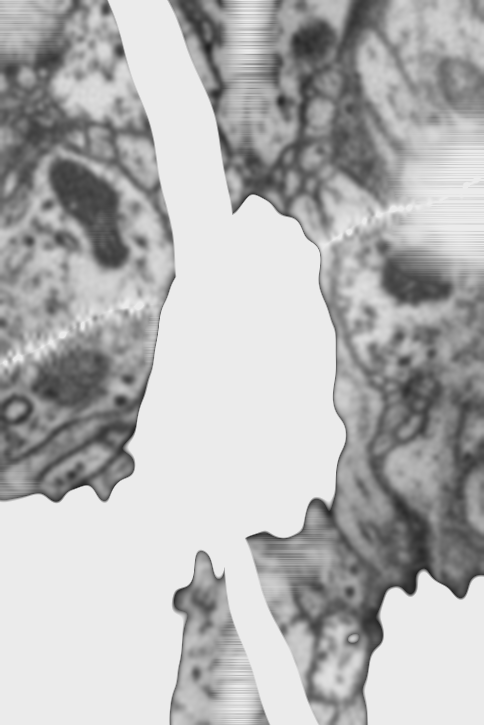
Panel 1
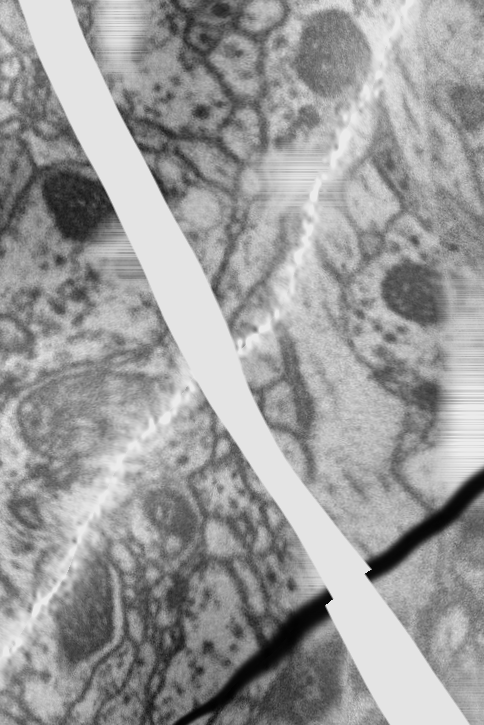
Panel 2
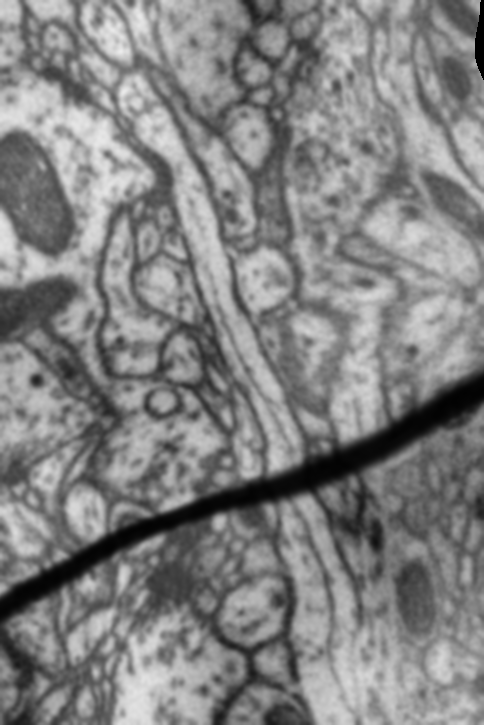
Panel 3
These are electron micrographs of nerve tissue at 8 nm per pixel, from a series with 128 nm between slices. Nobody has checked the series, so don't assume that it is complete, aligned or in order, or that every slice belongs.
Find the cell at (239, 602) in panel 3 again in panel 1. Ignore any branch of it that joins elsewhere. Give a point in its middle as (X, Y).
(343, 647)

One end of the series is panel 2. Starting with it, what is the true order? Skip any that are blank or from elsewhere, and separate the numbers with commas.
2, 1, 3

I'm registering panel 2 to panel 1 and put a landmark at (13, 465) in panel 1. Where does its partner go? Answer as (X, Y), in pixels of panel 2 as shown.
(10, 497)

